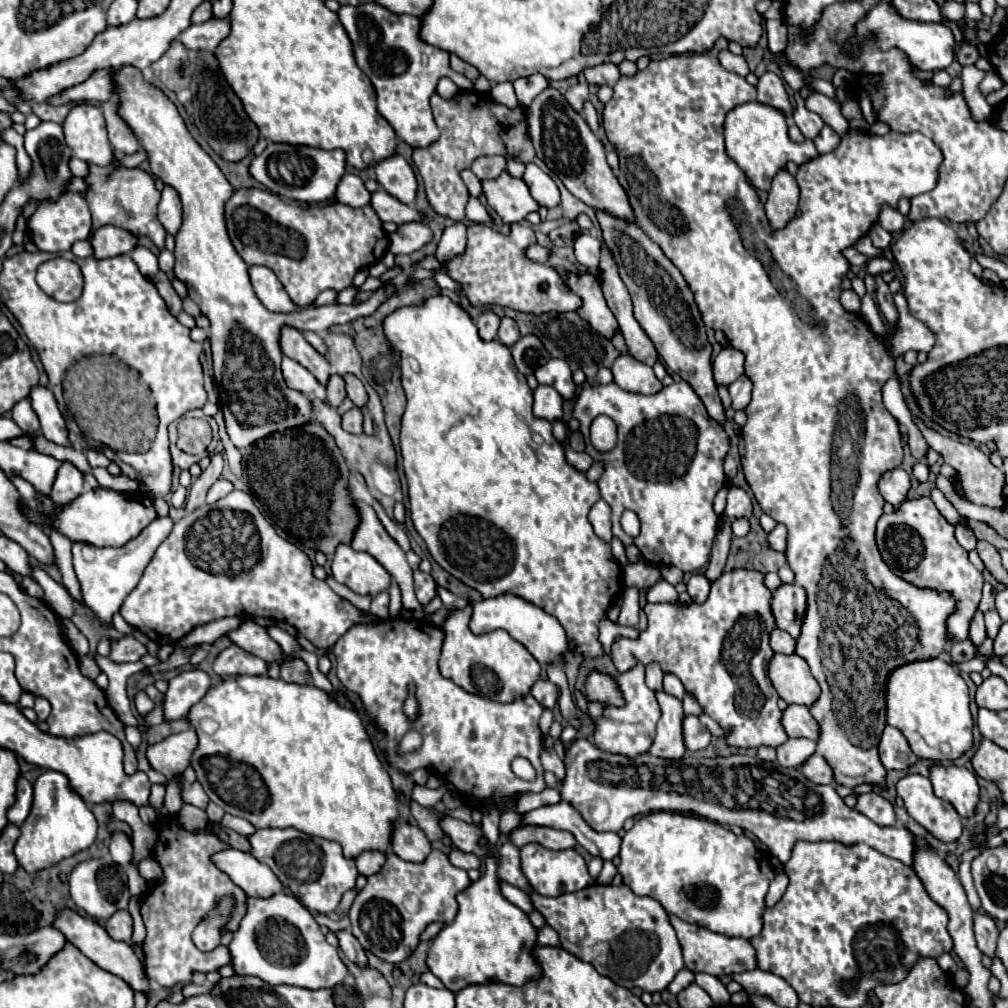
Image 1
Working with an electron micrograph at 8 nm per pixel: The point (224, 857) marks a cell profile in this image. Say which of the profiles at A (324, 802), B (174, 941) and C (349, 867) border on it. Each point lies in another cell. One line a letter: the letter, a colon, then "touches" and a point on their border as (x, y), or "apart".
A: apart
B: touches (226, 873)
C: touches (270, 869)

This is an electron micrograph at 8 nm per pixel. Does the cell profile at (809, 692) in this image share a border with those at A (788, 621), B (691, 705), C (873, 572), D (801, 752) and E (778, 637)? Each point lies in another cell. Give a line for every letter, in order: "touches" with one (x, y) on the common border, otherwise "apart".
A: apart
B: apart
C: touches (811, 675)
D: apart
E: touches (784, 653)

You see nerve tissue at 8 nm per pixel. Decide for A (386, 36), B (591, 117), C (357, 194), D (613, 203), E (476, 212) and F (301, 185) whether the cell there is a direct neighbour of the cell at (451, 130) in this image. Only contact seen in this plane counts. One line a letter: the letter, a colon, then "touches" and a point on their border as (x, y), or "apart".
A: touches (435, 123)
B: apart
C: apart
D: touches (527, 131)
E: touches (465, 206)
F: apart

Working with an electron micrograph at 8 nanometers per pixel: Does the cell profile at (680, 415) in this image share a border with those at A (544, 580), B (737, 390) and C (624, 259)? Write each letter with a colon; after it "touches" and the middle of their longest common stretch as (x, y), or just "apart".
A: touches (598, 490)
B: apart
C: touches (702, 402)

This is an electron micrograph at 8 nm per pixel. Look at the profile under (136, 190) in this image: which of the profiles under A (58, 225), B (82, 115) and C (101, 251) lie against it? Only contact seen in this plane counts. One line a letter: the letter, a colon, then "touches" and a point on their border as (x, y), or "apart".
A: touches (89, 211)
B: touches (101, 166)
C: touches (117, 227)

